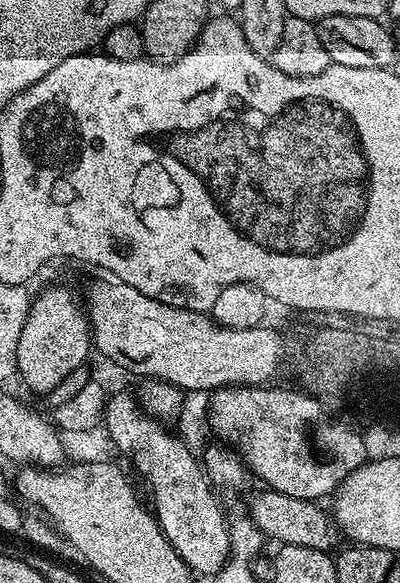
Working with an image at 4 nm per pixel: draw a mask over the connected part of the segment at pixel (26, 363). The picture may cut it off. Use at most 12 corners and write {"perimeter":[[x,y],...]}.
{"perimeter":[[67,287],[32,299],[17,374],[48,396],[86,365],[91,327]]}

